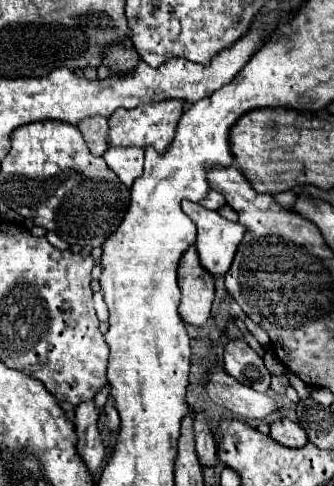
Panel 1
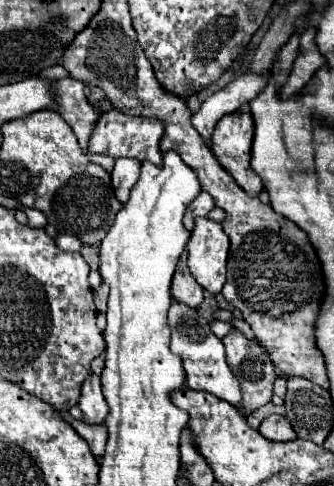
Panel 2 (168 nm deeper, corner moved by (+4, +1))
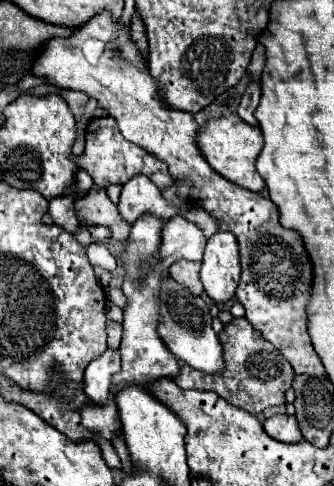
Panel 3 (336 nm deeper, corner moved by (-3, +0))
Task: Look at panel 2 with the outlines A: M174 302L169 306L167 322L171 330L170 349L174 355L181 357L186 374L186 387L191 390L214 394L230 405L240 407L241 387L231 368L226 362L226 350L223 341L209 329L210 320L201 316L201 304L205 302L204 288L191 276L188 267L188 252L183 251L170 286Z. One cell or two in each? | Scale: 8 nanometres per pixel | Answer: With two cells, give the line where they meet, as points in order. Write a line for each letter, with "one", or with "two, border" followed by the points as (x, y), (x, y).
A: two, border (174, 301), (181, 301), (200, 310)

